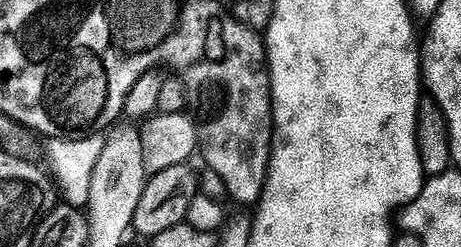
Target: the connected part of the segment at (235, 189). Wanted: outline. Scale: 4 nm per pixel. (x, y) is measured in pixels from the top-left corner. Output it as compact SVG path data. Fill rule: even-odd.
M227 18L220 24L220 31L218 31L218 38L224 41L224 76L228 76L228 86L222 90L222 97L224 97L224 109L209 122L203 129L198 132L198 152L199 155L204 155L206 168L218 174L224 183L224 191L228 196L232 195L234 199L240 204L255 205L260 198L260 192L264 188L264 177L268 171L268 157L272 146L272 84L268 81L268 54L266 51L266 40L257 29L248 27L243 24L241 28L236 28L239 20L235 18Z

